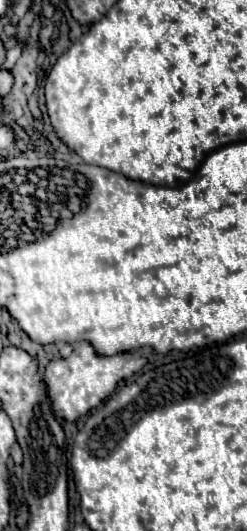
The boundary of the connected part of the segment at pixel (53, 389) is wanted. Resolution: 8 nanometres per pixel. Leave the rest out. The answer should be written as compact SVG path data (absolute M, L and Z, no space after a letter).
M77 343L69 359L55 359L45 367L43 383L51 401L51 411L57 415L59 421L77 421L79 417L101 405L115 391L121 379L137 373L145 363L145 359L133 359L129 353L99 357L89 343Z

